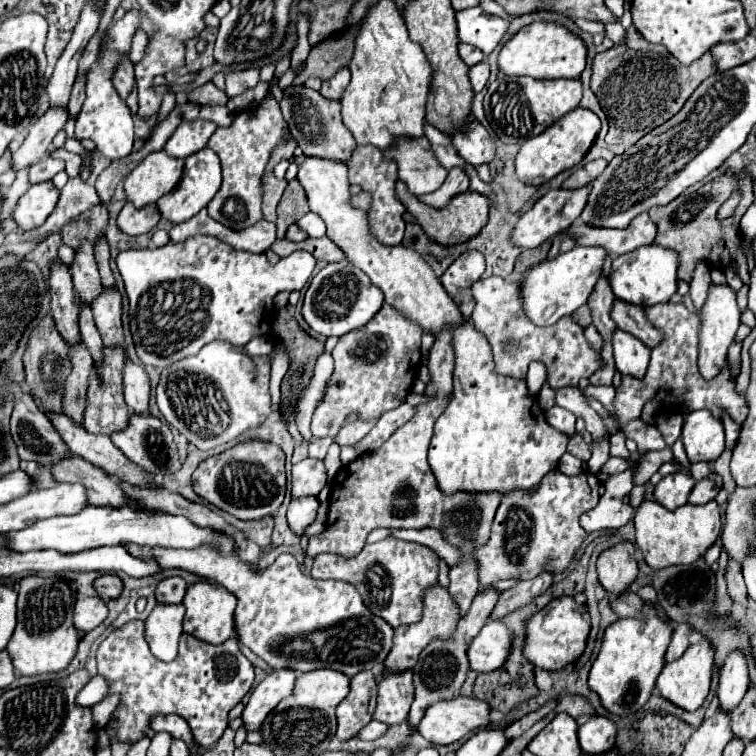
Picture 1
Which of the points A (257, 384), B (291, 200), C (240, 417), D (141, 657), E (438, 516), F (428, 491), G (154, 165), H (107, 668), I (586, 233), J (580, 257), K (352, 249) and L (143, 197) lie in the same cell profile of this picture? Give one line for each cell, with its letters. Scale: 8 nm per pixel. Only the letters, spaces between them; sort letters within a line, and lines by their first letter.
A C
B
D H
E F
G L
I
J
K

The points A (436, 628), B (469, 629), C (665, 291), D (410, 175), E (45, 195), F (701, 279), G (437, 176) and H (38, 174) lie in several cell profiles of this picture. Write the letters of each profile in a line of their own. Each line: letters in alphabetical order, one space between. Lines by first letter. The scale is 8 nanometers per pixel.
A
B
C
D G
E
F
H

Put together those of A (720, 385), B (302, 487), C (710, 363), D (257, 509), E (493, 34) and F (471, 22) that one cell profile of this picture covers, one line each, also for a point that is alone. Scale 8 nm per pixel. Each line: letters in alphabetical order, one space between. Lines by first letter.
A
B
C
D
E F

